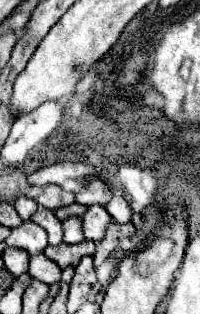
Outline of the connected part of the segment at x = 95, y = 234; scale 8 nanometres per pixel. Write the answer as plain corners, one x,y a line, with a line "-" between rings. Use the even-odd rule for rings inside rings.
95,204
95,206
87,208
87,214
81,220
83,220
85,238
93,240
93,242
99,242
105,236
105,228
111,222
111,216
107,214
107,210
103,206

